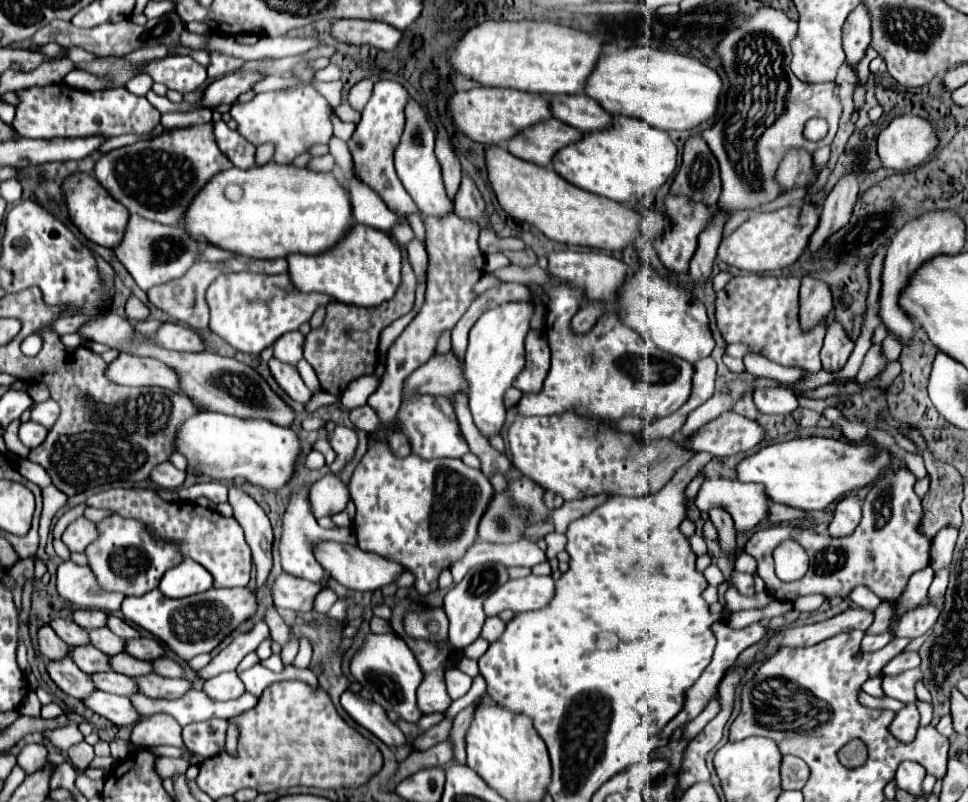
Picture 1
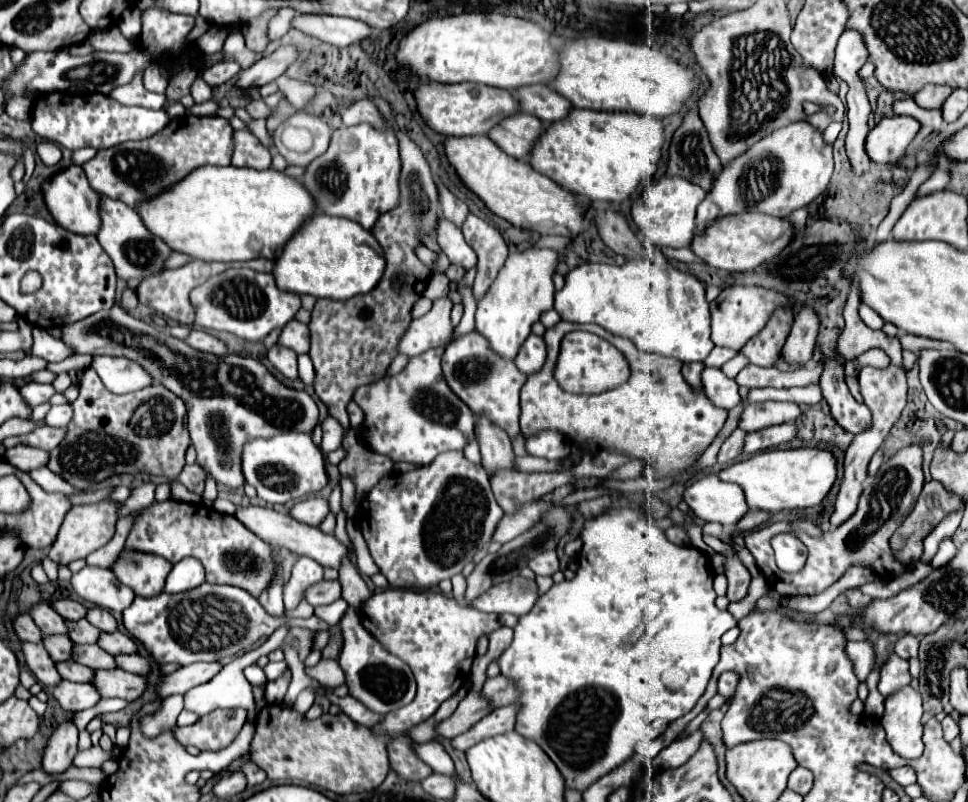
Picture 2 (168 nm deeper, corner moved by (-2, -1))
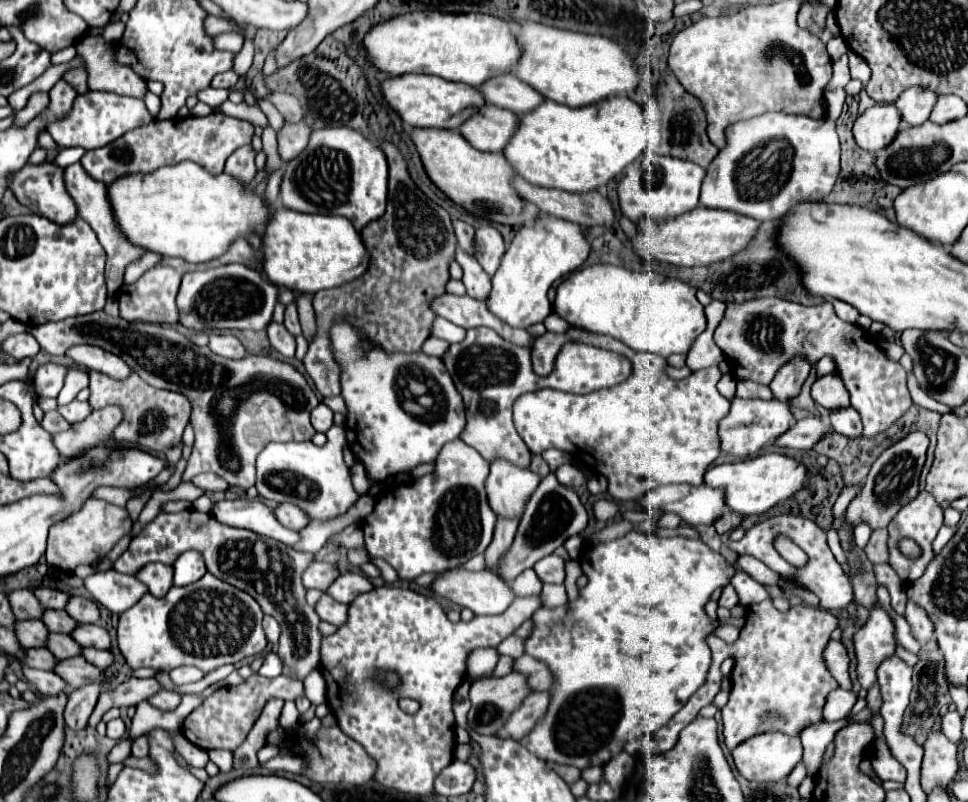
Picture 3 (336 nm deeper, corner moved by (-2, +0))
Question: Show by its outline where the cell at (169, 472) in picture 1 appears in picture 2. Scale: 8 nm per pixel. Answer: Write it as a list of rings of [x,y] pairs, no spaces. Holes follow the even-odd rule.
[[[185,465],[185,467],[181,469],[181,473],[177,475],[175,481],[183,483],[191,493],[195,493],[195,495],[199,495],[199,497],[203,495],[205,473],[203,473],[203,469],[201,469],[199,465]]]

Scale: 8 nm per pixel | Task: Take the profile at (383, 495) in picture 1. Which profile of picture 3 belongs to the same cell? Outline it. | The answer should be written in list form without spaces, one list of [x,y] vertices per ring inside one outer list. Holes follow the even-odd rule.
[[[457,438],[445,444],[435,462],[433,474],[403,484],[375,502],[375,510],[363,520],[365,548],[373,558],[383,558],[387,564],[391,564],[399,572],[401,580],[413,580],[425,572],[439,574],[445,572],[447,568],[457,568],[465,564],[469,558],[477,554],[483,554],[491,544],[493,528],[497,522],[485,496],[483,484],[487,474],[489,464],[481,458],[479,452],[469,448],[463,440]]]

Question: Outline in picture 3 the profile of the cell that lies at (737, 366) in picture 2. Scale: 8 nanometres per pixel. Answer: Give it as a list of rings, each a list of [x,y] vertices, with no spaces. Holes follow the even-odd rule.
[[[571,328],[565,334],[553,334],[547,332],[533,342],[533,370],[535,374],[547,374],[553,372],[553,360],[557,358],[557,352],[561,352],[561,346],[567,342],[585,342],[595,348],[607,348],[611,352],[617,352],[625,356],[631,362],[631,376],[629,380],[613,386],[613,388],[601,388],[591,394],[569,394],[553,388],[543,388],[537,392],[523,394],[515,406],[513,406],[513,420],[515,428],[529,446],[533,454],[541,454],[547,448],[559,448],[567,454],[571,454],[581,464],[593,468],[595,472],[603,474],[609,480],[609,494],[615,500],[633,500],[645,496],[649,490],[661,486],[661,484],[701,484],[703,472],[713,464],[713,460],[721,454],[719,452],[719,440],[717,440],[717,422],[729,412],[729,400],[723,398],[719,392],[715,392],[715,386],[721,378],[719,368],[703,368],[695,370],[691,376],[683,378],[681,382],[675,382],[667,378],[663,368],[667,366],[665,358],[645,352],[635,352],[627,348],[623,342],[611,338],[611,336],[599,336],[581,328]]]

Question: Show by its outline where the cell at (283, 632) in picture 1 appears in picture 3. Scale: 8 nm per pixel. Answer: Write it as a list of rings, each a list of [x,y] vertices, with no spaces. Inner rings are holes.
[[[313,670],[305,678],[305,696],[311,700],[311,704],[319,706],[325,702],[325,680],[321,678],[319,670]]]

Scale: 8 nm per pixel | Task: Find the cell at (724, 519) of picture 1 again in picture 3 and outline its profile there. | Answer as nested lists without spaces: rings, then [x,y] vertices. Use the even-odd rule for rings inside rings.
[[[727,586],[725,590],[723,590],[723,594],[721,594],[721,598],[719,598],[719,606],[725,606],[725,608],[733,608],[733,606],[737,606],[739,604],[739,596],[737,596],[737,592],[735,592],[735,588],[733,586]]]

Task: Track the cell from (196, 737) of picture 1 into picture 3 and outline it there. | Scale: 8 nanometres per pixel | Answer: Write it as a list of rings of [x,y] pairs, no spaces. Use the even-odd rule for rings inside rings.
[[[251,674],[243,684],[239,686],[225,686],[219,688],[213,696],[209,696],[201,708],[193,710],[185,722],[183,722],[183,734],[189,742],[197,744],[199,748],[211,750],[211,748],[223,748],[223,750],[235,750],[237,746],[243,744],[247,738],[249,730],[253,728],[255,720],[259,718],[263,706],[271,698],[281,698],[281,700],[295,700],[303,696],[303,684],[299,680],[287,678],[287,676],[277,676],[277,678],[263,678],[259,674]]]

